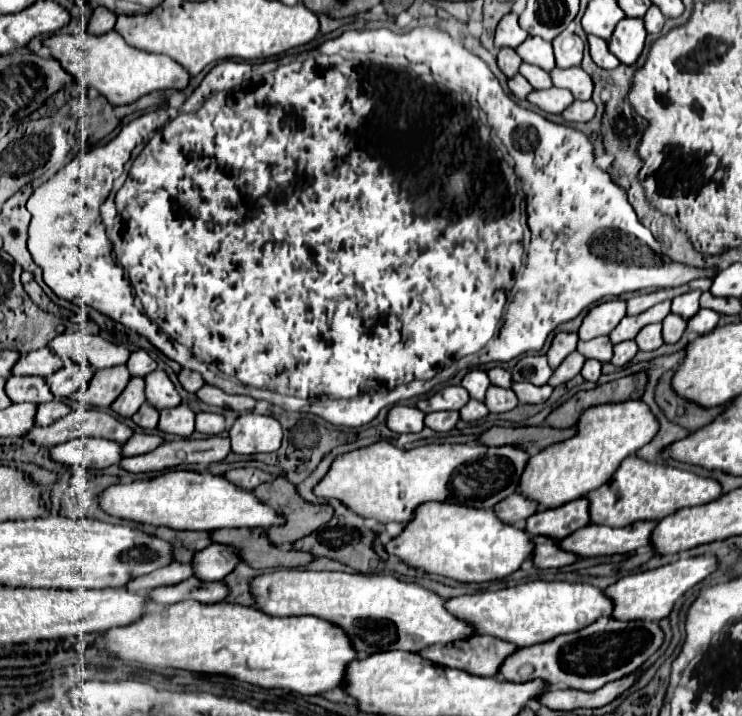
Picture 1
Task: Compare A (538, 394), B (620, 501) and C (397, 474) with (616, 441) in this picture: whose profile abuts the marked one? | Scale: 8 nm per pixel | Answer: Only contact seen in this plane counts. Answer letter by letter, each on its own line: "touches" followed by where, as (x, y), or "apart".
A: apart
B: touches (612, 474)
C: touches (522, 473)

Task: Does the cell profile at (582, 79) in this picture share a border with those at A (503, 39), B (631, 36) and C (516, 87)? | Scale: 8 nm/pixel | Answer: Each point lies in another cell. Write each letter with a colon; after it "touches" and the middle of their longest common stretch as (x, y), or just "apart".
A: apart
B: apart
C: apart

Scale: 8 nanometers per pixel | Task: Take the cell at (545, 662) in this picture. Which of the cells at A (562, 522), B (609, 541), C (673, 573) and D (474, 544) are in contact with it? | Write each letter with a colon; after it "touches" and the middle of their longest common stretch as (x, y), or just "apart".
A: apart
B: apart
C: touches (635, 619)
D: apart

